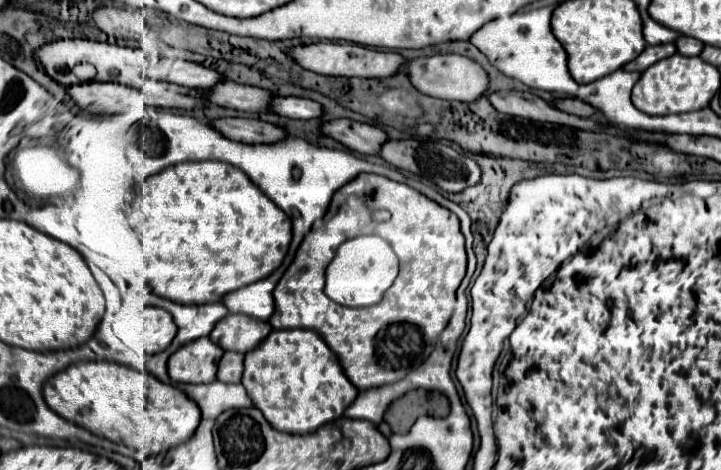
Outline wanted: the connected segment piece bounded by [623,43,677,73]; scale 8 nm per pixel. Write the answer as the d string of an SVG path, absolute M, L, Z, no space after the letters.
M667 43L667 45L647 45L645 47L645 51L637 57L637 59L633 59L631 63L627 63L623 69L625 71L645 71L647 67L651 67L653 63L657 63L657 61L661 61L661 59L665 59L665 57L671 57L671 55L675 55L677 51L675 51L675 45L673 43Z

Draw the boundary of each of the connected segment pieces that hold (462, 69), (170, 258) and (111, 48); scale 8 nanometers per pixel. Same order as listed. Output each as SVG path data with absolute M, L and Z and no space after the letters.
M433 55L433 57L417 57L411 61L405 61L403 65L407 69L409 81L415 89L419 89L425 95L447 99L447 101L463 101L471 103L487 89L487 73L477 65L475 61L463 57L463 55Z
M187 161L187 163L167 167L167 171L161 171L157 175L149 177L141 185L141 189L137 191L135 199L131 201L131 215L129 217L131 217L137 233L143 239L141 249L147 249L147 253L149 253L147 277L149 277L149 285L151 285L153 293L163 297L163 299L171 299L175 303L195 303L195 305L199 305L199 303L217 303L227 293L237 291L239 287L251 285L259 279L265 279L267 275L271 275L271 271L275 271L283 263L283 259L289 251L289 243L291 243L291 219L275 203L271 203L271 199L267 199L267 195L257 185L253 185L251 179L243 171L239 171L237 167L233 167L229 163L223 163L223 161Z
M61 39L61 41L51 41L45 43L45 47L35 51L35 61L39 67L57 83L69 87L75 83L81 83L79 77L75 77L73 67L77 65L93 65L95 67L95 77L93 81L113 81L121 85L139 85L143 79L143 69L139 67L137 53L135 49L129 47L119 47L119 45L109 45L109 43L99 43L99 41L89 41L89 39Z

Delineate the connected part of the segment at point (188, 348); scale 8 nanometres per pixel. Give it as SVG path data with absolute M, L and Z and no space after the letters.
M209 337L191 341L169 357L169 377L175 383L211 383L215 381L217 363L223 353Z

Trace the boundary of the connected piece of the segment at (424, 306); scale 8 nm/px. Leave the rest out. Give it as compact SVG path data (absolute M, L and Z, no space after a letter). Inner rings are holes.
M361 173L335 193L325 217L311 227L305 239L295 261L273 291L275 313L269 325L273 329L313 329L319 333L337 353L345 375L357 389L395 383L419 367L449 323L455 291L467 271L465 239L459 231L457 215L409 185L383 175ZM373 209L387 209L391 219L375 221ZM357 235L381 235L391 243L401 261L401 271L393 287L371 307L343 307L323 293L325 269L335 249Z

